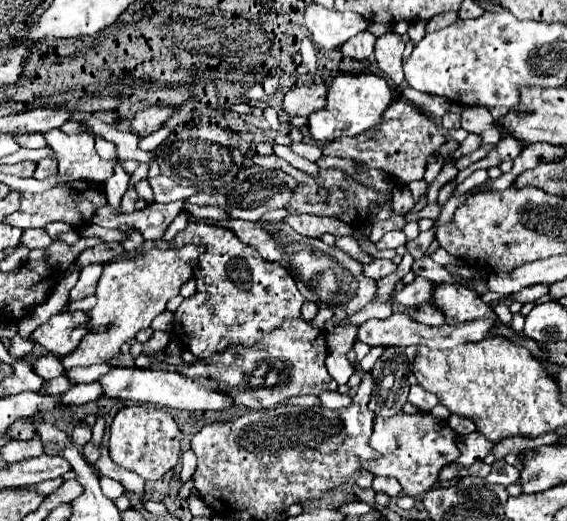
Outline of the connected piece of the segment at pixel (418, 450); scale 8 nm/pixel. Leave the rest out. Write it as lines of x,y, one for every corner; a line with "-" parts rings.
423,411
415,415
399,413
389,419
375,417
375,427
373,427
369,445
381,455
381,459
375,459
373,463
369,463
369,471
373,475
395,477
401,483
403,491
411,497
421,495
431,487
435,487
437,473
443,465
459,459
459,449
455,441
457,441
457,435
447,425
447,421
437,419
431,413
423,413

